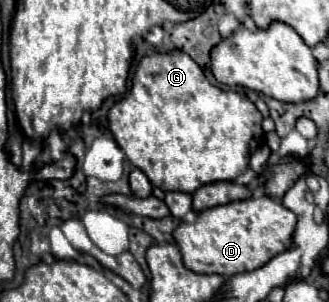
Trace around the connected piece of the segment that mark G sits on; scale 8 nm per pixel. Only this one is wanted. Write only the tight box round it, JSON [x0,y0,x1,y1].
[108,49,264,193]

